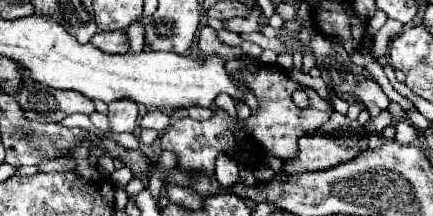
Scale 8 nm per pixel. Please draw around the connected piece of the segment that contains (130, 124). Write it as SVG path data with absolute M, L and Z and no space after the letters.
M125 99L109 103L107 117L109 117L109 131L111 133L135 133L137 117L139 117L137 103L125 101Z

